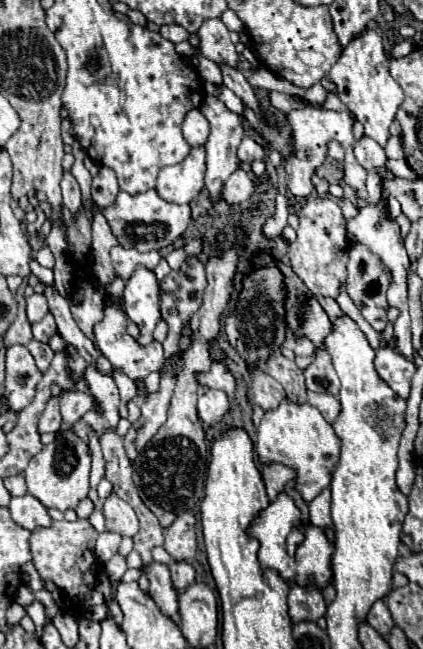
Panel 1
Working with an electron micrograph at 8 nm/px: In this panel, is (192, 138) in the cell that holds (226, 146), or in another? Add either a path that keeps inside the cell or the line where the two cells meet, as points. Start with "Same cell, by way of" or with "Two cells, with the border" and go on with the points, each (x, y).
Two cells, with the border (198, 108), (200, 109), (200, 112), (202, 112), (202, 114), (206, 117), (206, 120), (208, 120), (210, 127), (208, 141), (205, 145)

